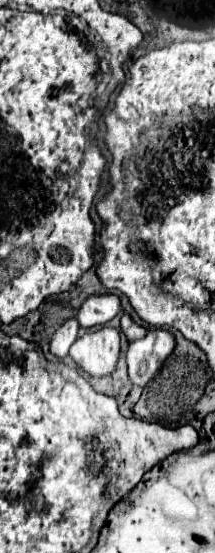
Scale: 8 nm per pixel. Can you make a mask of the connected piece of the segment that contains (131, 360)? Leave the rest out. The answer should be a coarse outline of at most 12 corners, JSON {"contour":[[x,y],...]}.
{"contour":[[149,326],[127,348],[129,380],[145,386],[173,352],[171,332]]}

